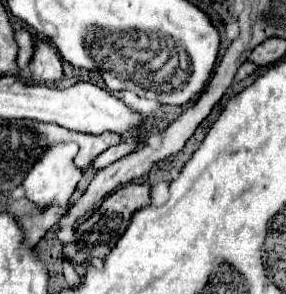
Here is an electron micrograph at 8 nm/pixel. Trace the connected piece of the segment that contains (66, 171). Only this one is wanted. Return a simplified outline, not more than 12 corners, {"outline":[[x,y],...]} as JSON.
{"outline":[[75,143],[47,147],[23,179],[25,197],[67,205],[81,169]]}

